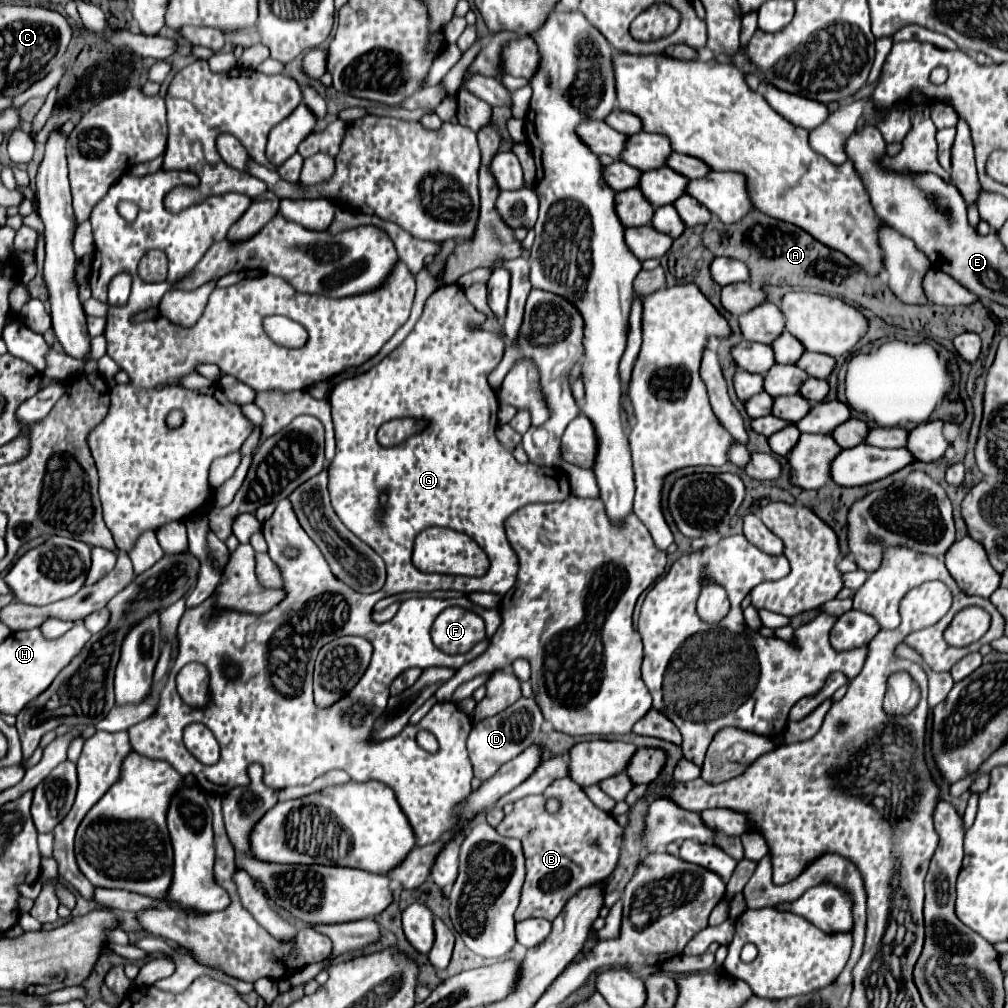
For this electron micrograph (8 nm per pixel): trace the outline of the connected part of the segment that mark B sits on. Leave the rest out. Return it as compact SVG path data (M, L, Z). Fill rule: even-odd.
M570 777L556 779L542 795L518 799L512 813L500 821L496 831L502 837L520 839L526 855L526 879L520 891L520 905L514 913L516 923L530 917L552 921L576 891L604 881L616 869L624 839L624 829L616 819L598 809ZM548 797L556 797L560 801L560 811L556 815L550 815L544 809Z

